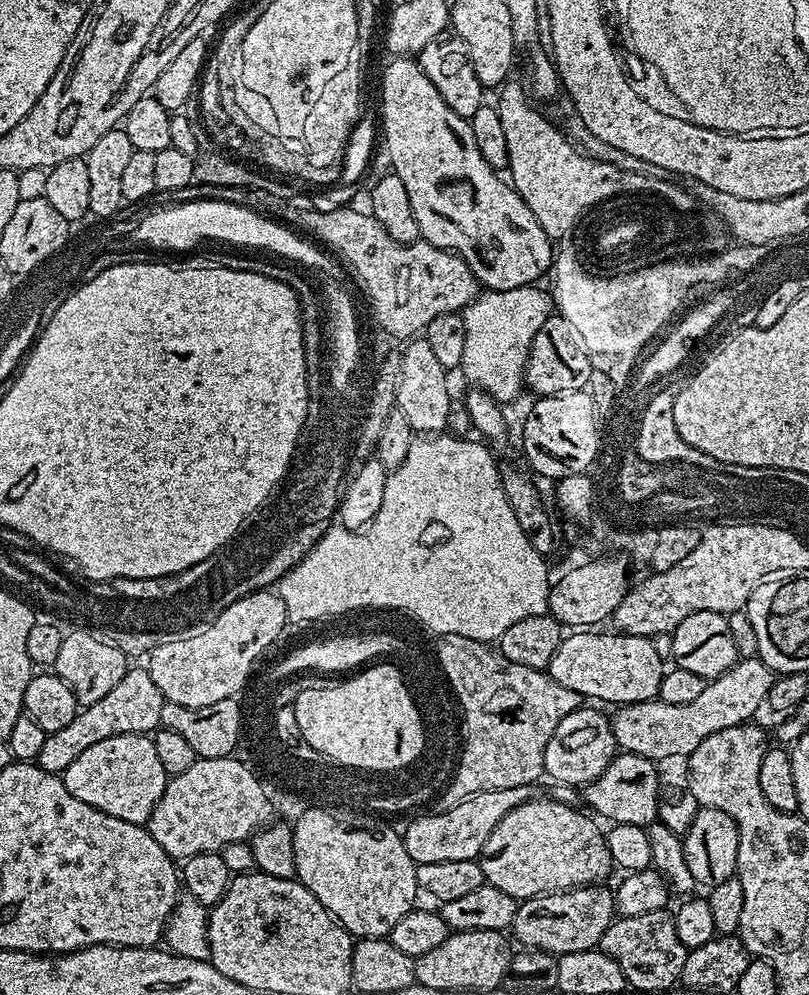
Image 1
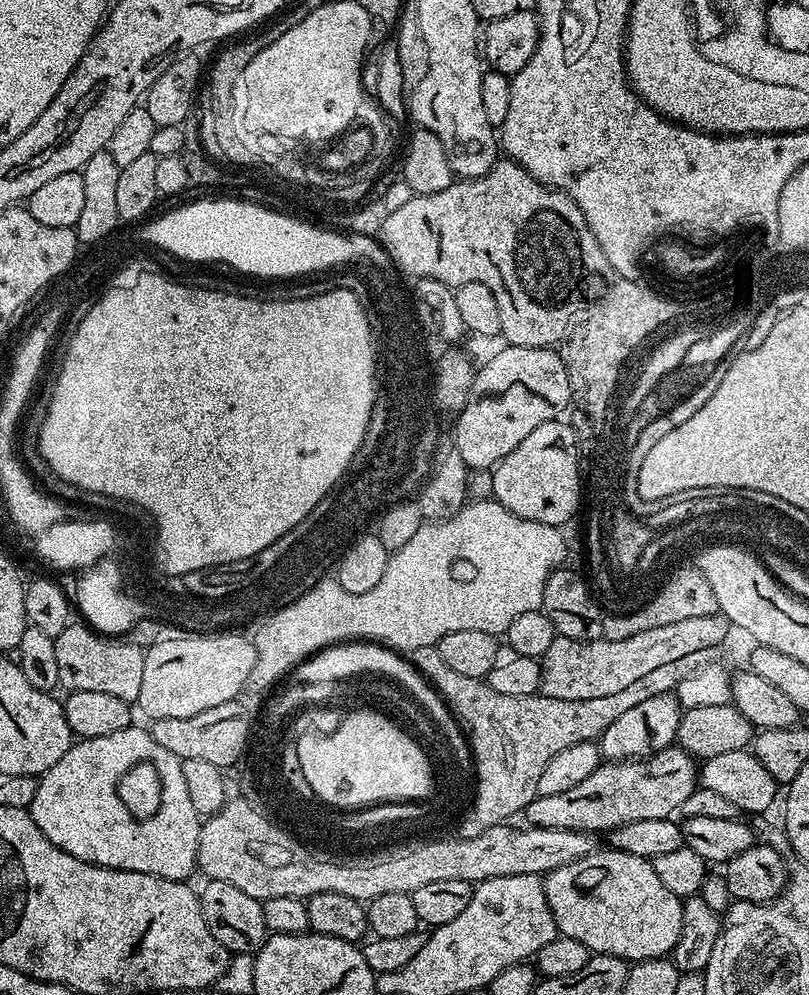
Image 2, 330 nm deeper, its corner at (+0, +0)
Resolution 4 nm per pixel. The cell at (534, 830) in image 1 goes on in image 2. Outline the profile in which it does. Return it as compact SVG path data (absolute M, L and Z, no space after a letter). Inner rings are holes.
M594 850L586 858L558 866L556 872L543 877L546 902L556 914L557 929L562 930L563 935L579 938L582 946L597 956L617 956L629 962L667 957L682 934L682 903L666 890L662 882L658 882L652 861L634 854L607 851Z

